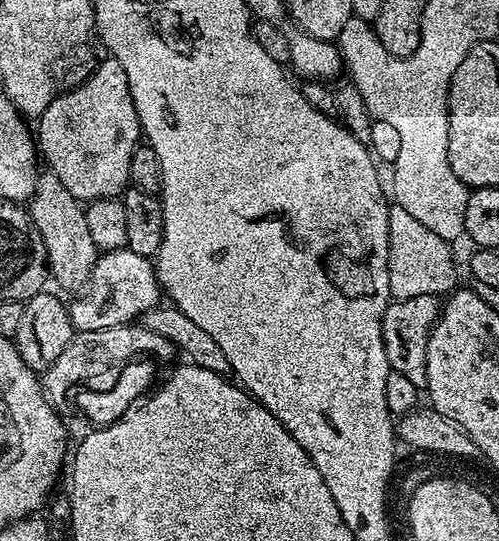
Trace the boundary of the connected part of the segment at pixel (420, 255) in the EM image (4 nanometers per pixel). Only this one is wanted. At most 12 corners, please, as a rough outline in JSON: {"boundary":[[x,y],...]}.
{"boundary":[[394,206],[388,286],[394,300],[453,291],[451,241]]}

